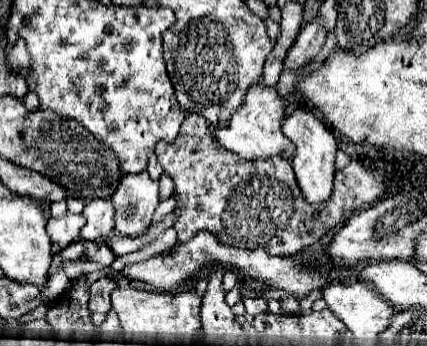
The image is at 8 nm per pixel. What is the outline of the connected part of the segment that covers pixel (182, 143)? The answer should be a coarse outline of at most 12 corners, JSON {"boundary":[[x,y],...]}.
{"boundary":[[187,115],[155,155],[175,183],[177,243],[209,231],[289,257],[386,189],[351,161],[331,203],[289,161],[243,161]]}

